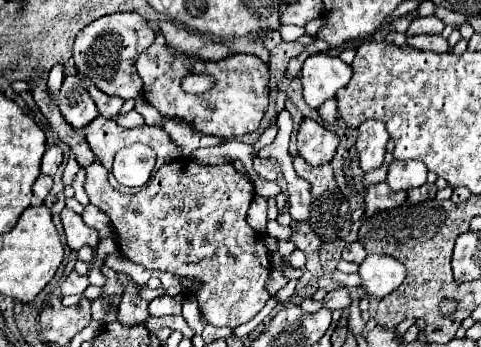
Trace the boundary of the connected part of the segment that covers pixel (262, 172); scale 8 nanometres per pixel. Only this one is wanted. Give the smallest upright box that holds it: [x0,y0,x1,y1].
[253,158,277,180]

